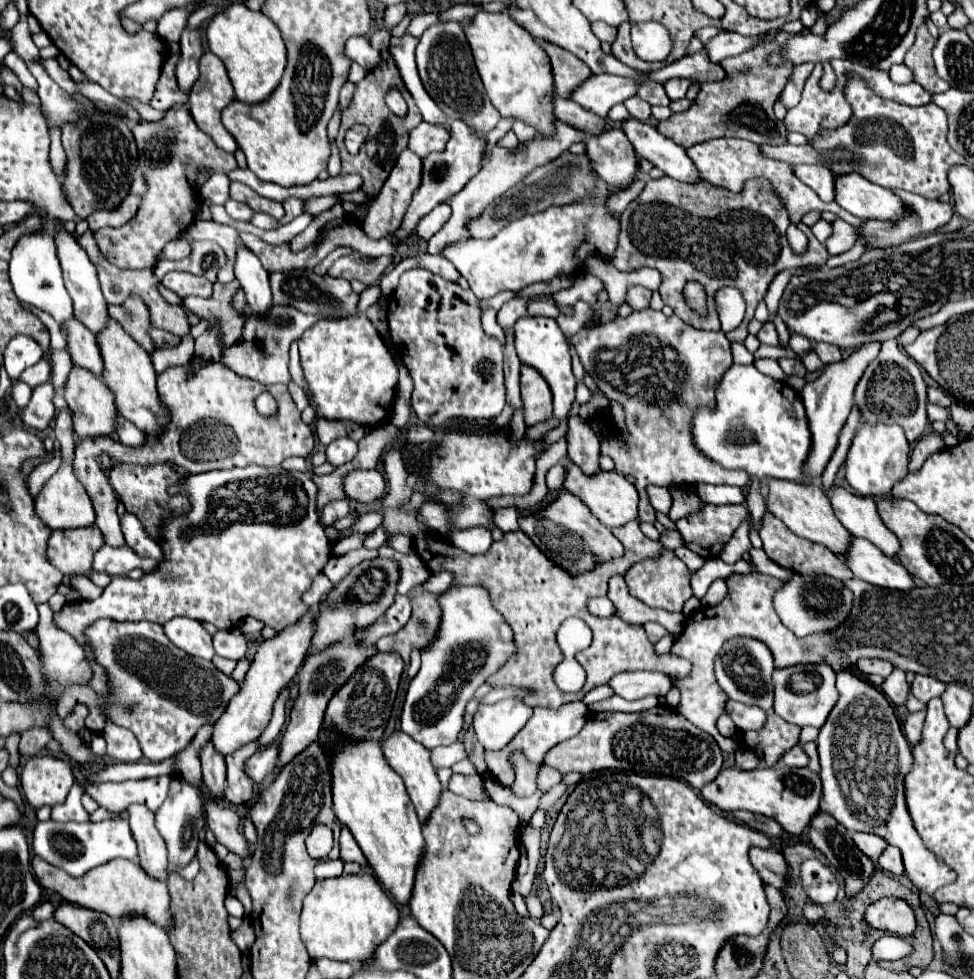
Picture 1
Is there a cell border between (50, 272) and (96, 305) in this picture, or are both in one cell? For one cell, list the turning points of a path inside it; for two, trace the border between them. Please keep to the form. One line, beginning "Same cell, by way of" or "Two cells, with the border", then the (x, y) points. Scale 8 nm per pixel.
Two cells, with the border (54, 239), (57, 255), (63, 270), (63, 281), (73, 300), (74, 317)

